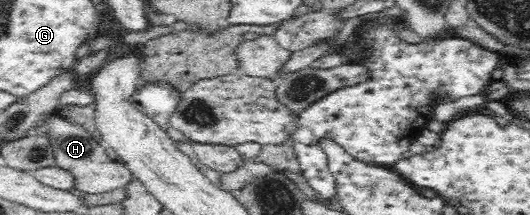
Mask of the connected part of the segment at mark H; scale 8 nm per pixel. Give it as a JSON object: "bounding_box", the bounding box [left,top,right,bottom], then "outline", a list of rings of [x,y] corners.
{"bounding_box":[44,113,131,194],"outline":[[[55,113],[45,117],[44,122],[47,124],[47,134],[57,166],[72,173],[76,190],[91,194],[104,193],[123,188],[129,182],[131,173],[125,165],[117,159],[110,159],[98,140],[86,128],[74,122],[68,122]]]}

